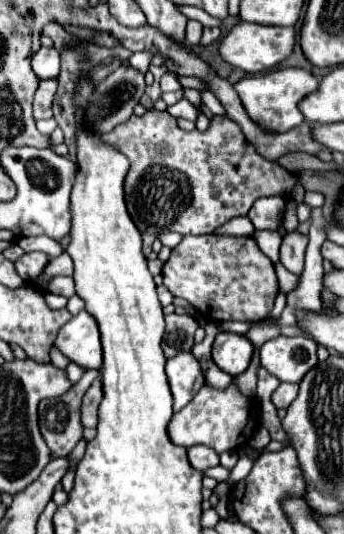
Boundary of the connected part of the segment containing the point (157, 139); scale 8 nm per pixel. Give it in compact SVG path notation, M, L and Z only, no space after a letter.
M150 109L146 115L132 115L126 123L116 125L114 131L104 133L104 141L122 149L122 153L130 159L124 191L128 213L140 233L156 233L160 227L166 227L182 235L206 235L234 217L248 215L256 199L266 195L290 195L296 185L294 173L260 157L254 147L246 143L240 127L224 115L214 115L206 131L184 131L168 111Z

